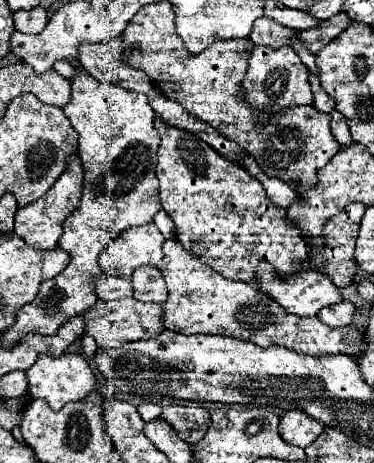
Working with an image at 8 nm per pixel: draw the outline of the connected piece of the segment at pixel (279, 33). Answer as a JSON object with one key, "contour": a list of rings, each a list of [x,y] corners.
{"contour":[[[261,17],[255,21],[253,25],[253,33],[249,35],[249,39],[255,43],[255,45],[265,45],[265,47],[271,47],[271,49],[279,49],[279,47],[291,47],[293,51],[299,53],[301,61],[307,65],[307,69],[311,73],[317,75],[317,63],[315,63],[315,55],[309,53],[309,49],[305,49],[305,45],[301,45],[301,41],[297,39],[295,31],[275,23],[273,19],[267,19],[267,17]]]}

